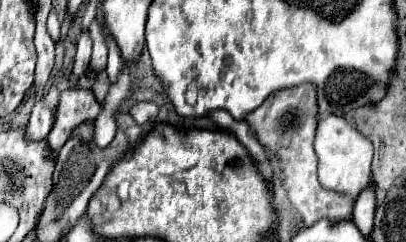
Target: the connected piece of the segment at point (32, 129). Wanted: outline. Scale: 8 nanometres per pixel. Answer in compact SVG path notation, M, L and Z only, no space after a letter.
M37 95L31 119L25 127L27 139L35 139L35 141L45 139L47 133L51 131L51 127L53 127L53 113L43 105L43 95Z

